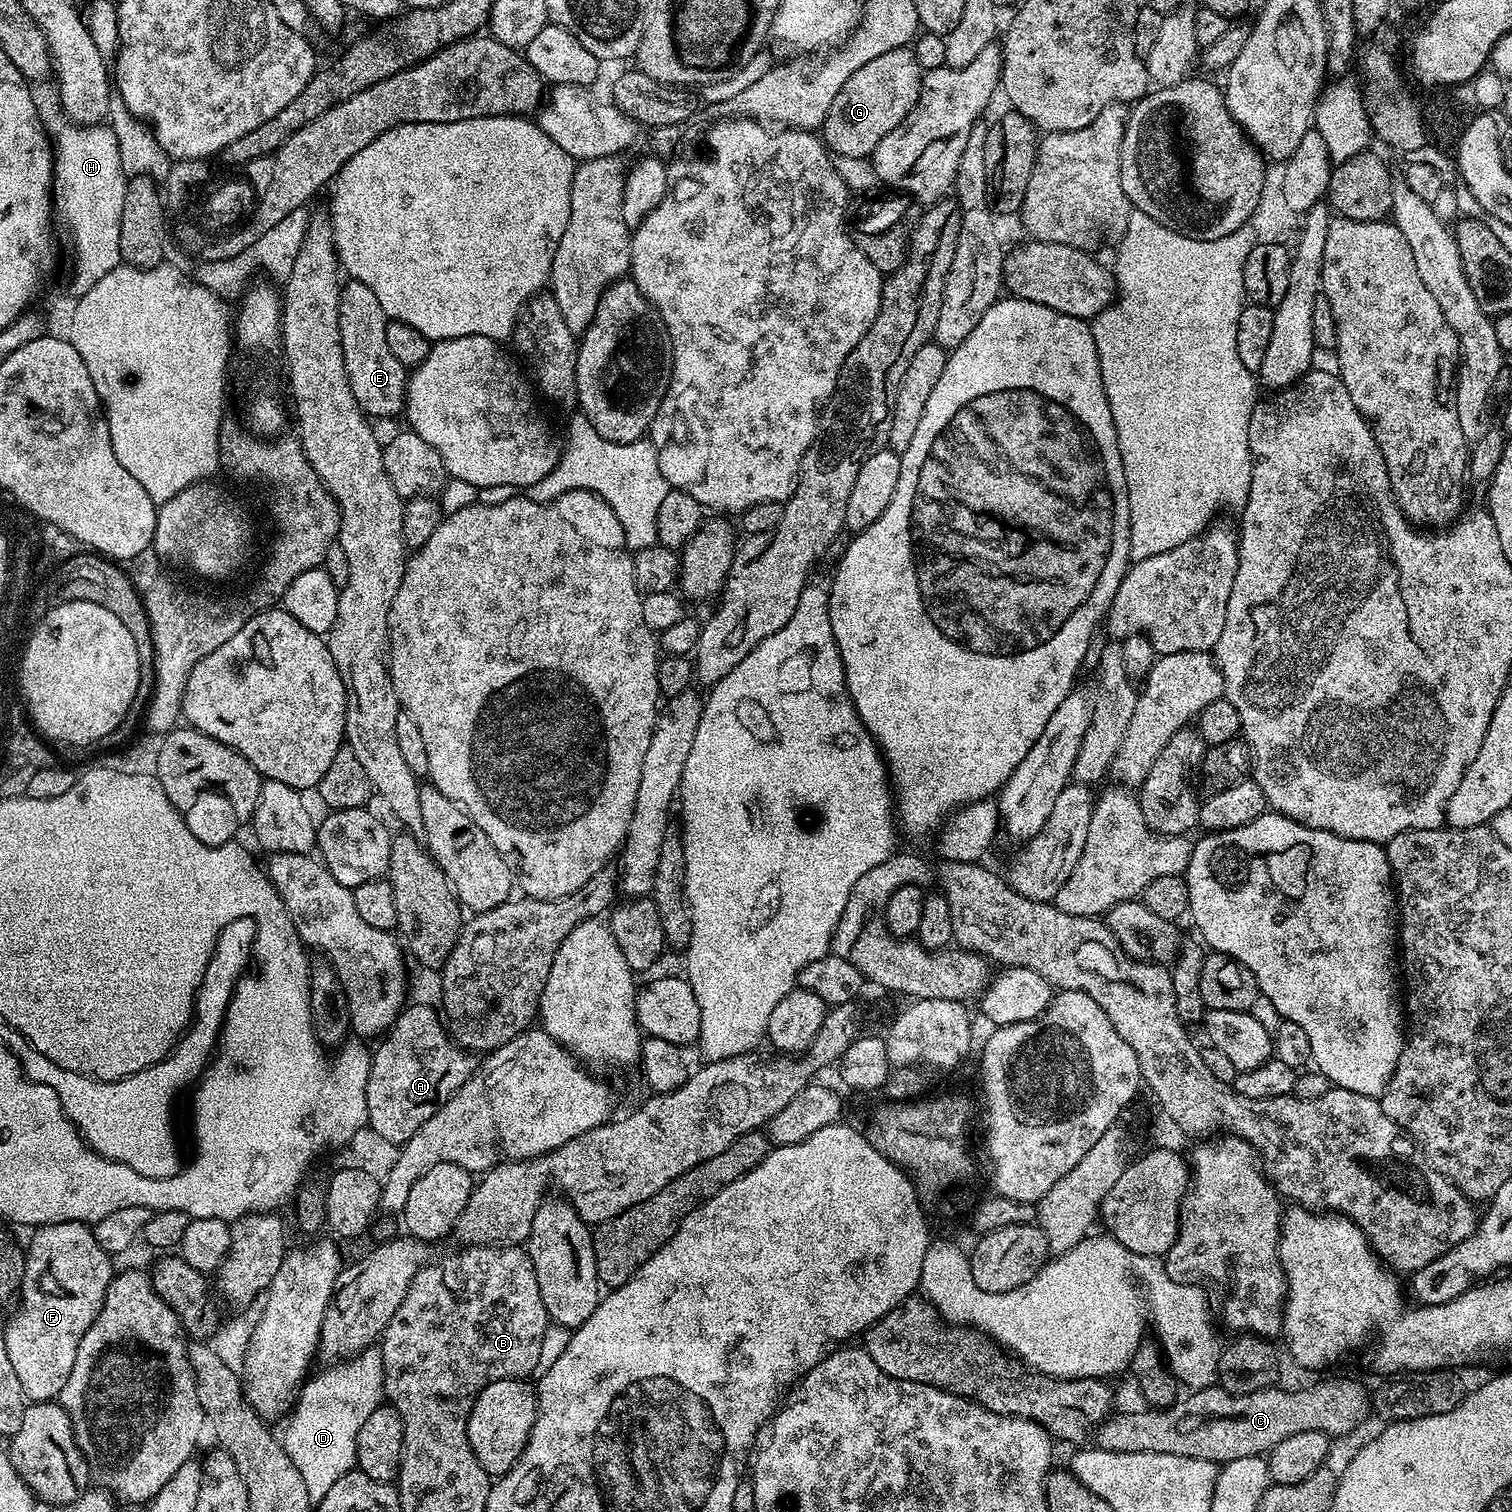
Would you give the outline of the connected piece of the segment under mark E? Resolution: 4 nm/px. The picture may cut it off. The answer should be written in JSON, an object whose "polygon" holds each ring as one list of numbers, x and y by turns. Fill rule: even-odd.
{"polygon":[[349,279,340,290,338,326,342,338,342,358,354,390,354,398,369,417,396,416,404,412,404,393,408,386,409,373,402,362,394,358,386,342,389,319,384,315,374,290,362,282]]}

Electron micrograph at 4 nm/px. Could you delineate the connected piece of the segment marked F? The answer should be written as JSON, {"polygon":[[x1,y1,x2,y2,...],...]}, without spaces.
{"polygon":[[80,1220,42,1224,33,1232,36,1233,33,1234,32,1241,26,1244,24,1281,15,1305,16,1313,6,1320,5,1342,11,1365,22,1382,22,1390,27,1399,32,1402,55,1401,62,1386,66,1386,66,1378,70,1378,70,1370,74,1370,74,1358,78,1358,78,1346,86,1330,90,1330,94,1318,98,1318,98,1310,102,1310,106,1290,114,1275,113,1257,102,1250,96,1241,95,1231]]}

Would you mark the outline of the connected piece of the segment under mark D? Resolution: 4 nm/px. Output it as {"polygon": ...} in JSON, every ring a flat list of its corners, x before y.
{"polygon":[[373,1346,360,1352,357,1356,350,1356,325,1367,321,1376,313,1375,301,1387,294,1405,294,1411,287,1421,288,1429,282,1435,282,1443,290,1462,298,1466,298,1474,302,1474,302,1482,306,1482,306,1490,314,1502,319,1502,342,1478,342,1474,353,1471,356,1468,356,1443,358,1442,358,1430,366,1423,366,1418,374,1414,381,1404,385,1403,384,1394,384,1367,382,1366,382,1354,379,1347]]}

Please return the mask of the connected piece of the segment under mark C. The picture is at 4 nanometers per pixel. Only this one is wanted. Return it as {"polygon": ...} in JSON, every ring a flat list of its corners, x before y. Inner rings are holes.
{"polygon":[[1324,1380,1321,1384,1312,1384,1309,1388,1300,1388,1297,1392,1287,1392,1281,1386,1273,1386,1270,1388,1263,1388,1257,1392,1250,1394,1242,1394,1235,1396,1226,1391,1225,1388,1213,1386,1211,1388,1202,1388,1188,1394,1188,1397,1177,1399,1176,1403,1171,1404,1169,1408,1153,1408,1151,1406,1145,1407,1145,1412,1120,1412,1109,1414,1108,1417,1096,1427,1094,1433,1095,1447,1106,1450,1107,1452,1145,1452,1146,1454,1178,1454,1182,1458,1194,1458,1195,1460,1209,1460,1214,1462,1217,1466,1228,1464,1232,1460,1252,1460,1256,1456,1263,1457,1265,1454,1272,1451,1274,1446,1278,1446,1278,1442,1282,1442,1282,1438,1290,1438,1290,1434,1306,1434,1306,1430,1314,1430,1315,1432,1324,1432,1330,1438,1336,1436,1344,1436,1347,1432,1352,1432,1364,1419,1367,1418,1368,1412,1370,1416,1370,1392,1363,1388,1356,1380]]}

